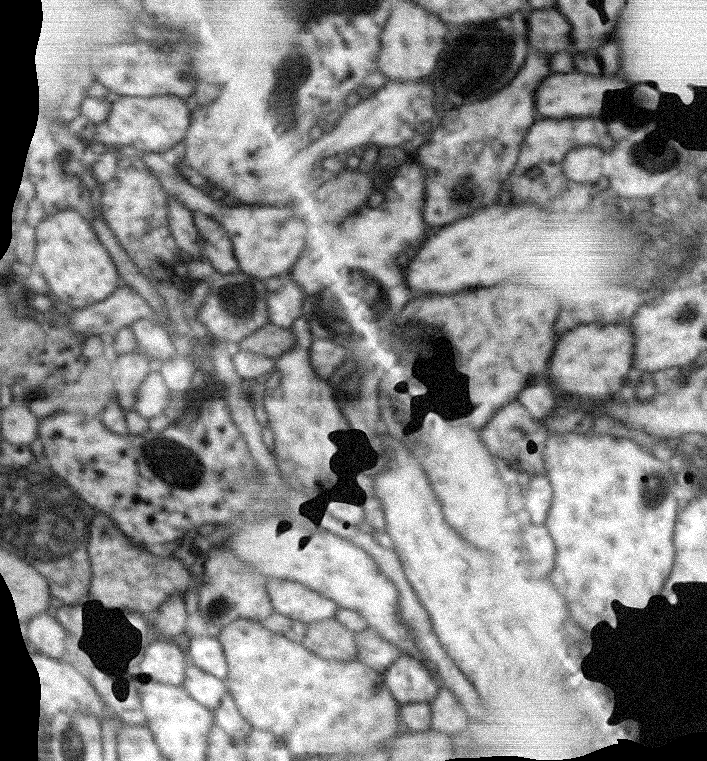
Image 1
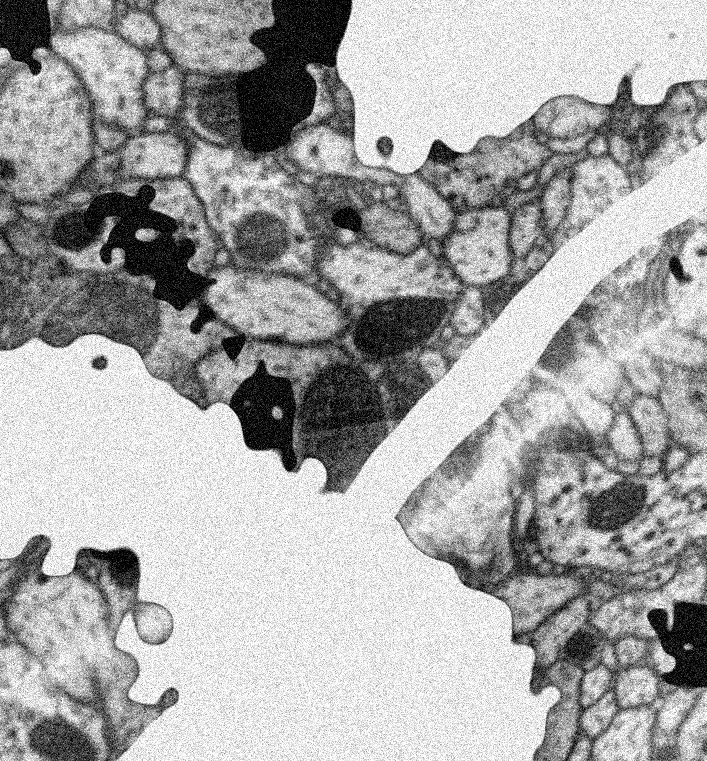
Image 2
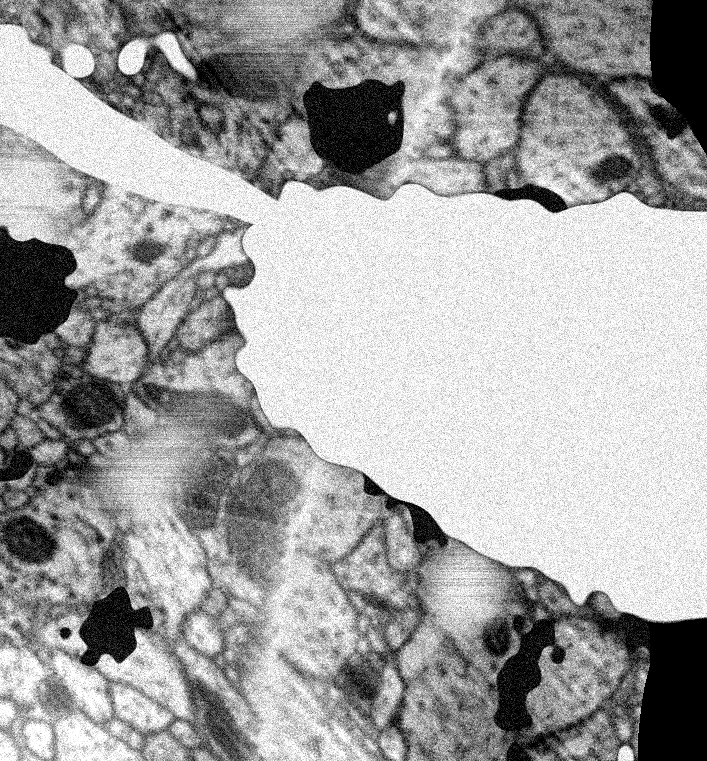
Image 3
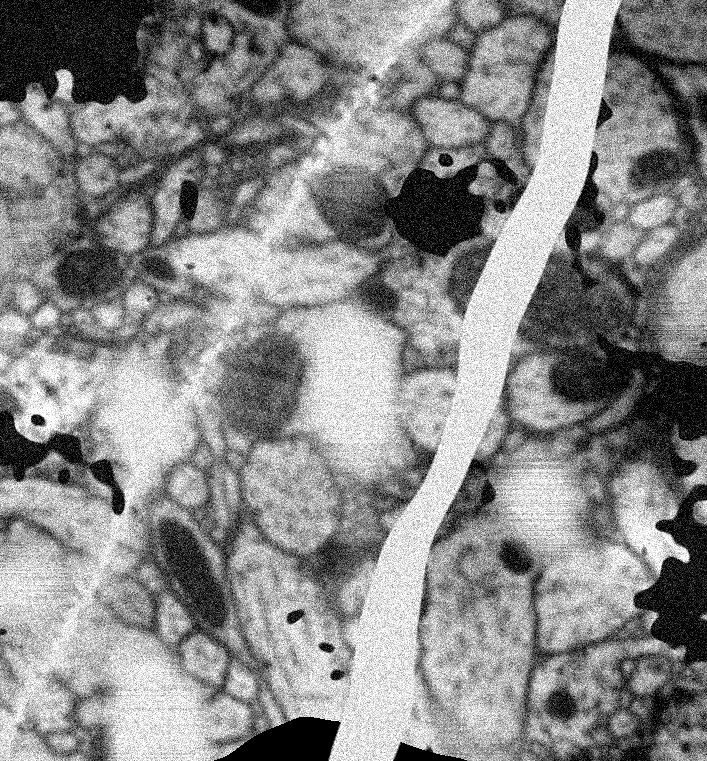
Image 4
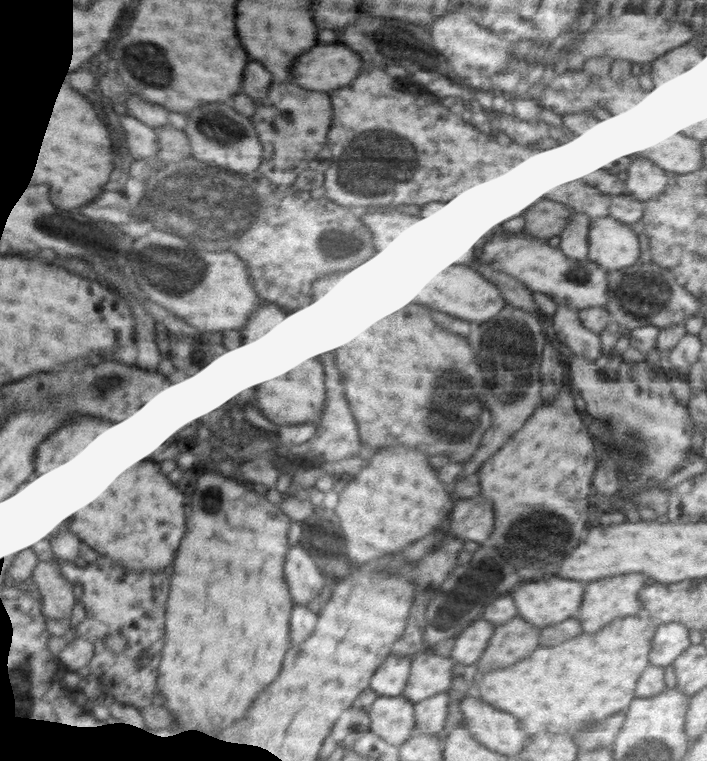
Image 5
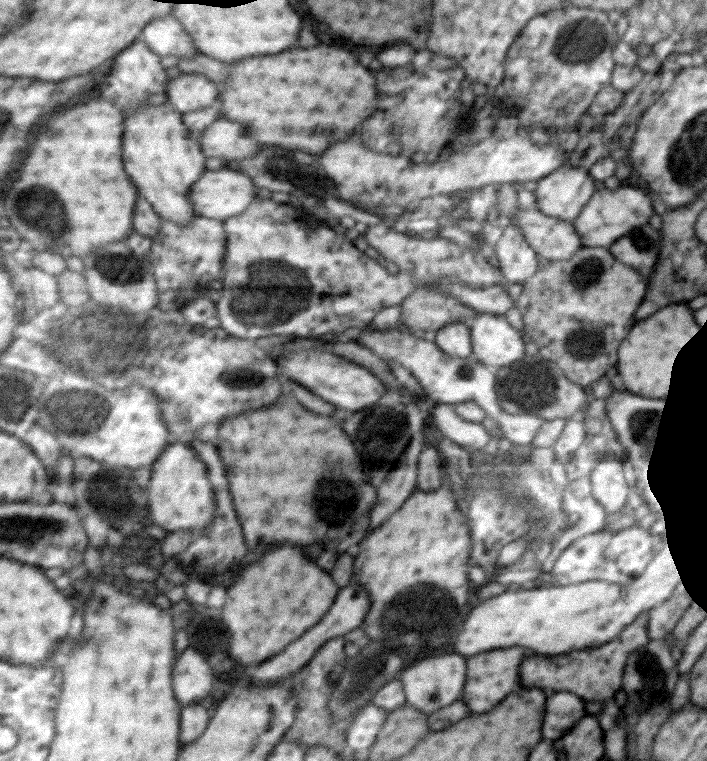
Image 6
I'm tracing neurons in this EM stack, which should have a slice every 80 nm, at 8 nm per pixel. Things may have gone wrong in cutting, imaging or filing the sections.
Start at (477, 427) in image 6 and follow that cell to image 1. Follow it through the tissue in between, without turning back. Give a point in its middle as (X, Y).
(286, 301)

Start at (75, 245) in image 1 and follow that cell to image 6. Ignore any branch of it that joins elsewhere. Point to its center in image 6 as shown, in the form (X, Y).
(657, 354)

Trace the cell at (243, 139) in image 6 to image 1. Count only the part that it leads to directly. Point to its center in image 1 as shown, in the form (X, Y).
(549, 32)

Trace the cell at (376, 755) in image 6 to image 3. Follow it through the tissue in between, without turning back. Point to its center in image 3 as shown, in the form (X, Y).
(165, 753)

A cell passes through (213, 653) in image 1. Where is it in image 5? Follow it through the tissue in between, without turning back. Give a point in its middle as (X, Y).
(669, 640)

